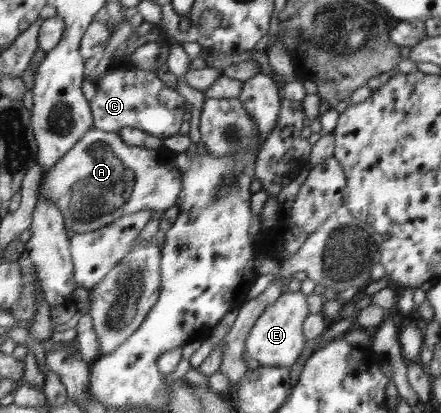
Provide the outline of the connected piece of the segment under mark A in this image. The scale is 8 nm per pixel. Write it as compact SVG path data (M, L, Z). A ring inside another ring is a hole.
M93 127L82 137L56 165L40 178L37 197L55 202L64 215L66 228L71 234L88 232L108 226L127 214L141 210L167 210L177 204L184 173L177 165L177 153L162 147L156 149L132 146L118 133L102 131Z

